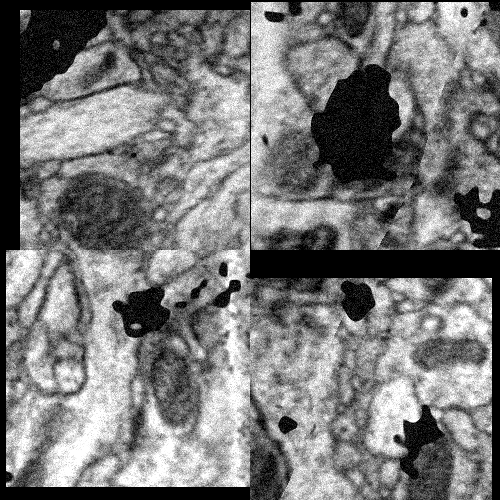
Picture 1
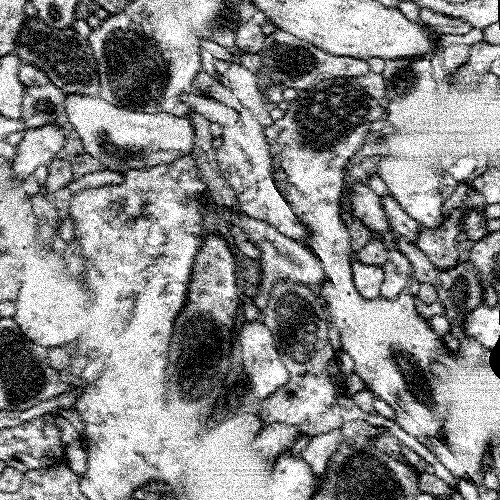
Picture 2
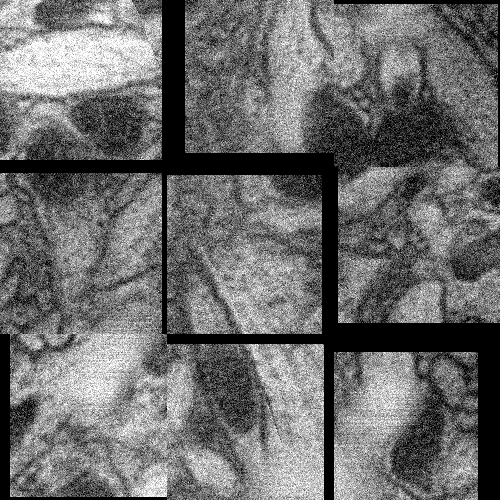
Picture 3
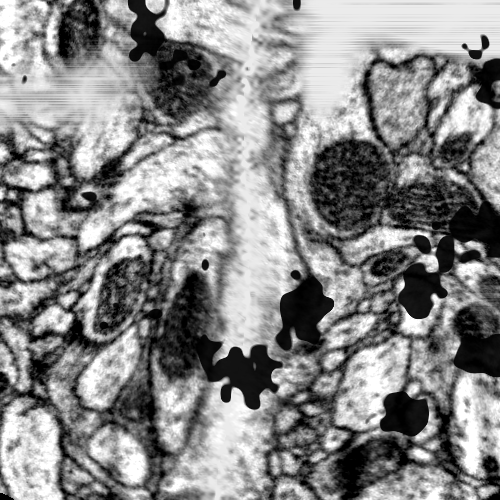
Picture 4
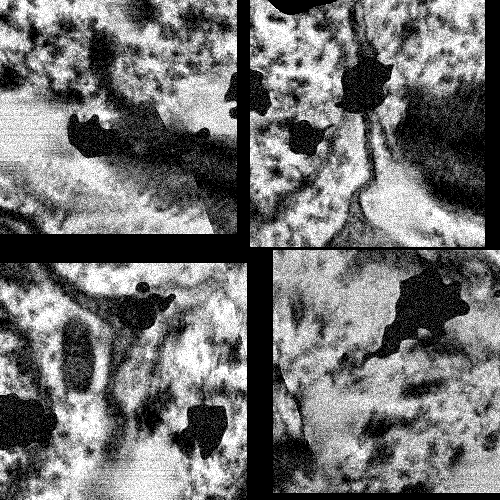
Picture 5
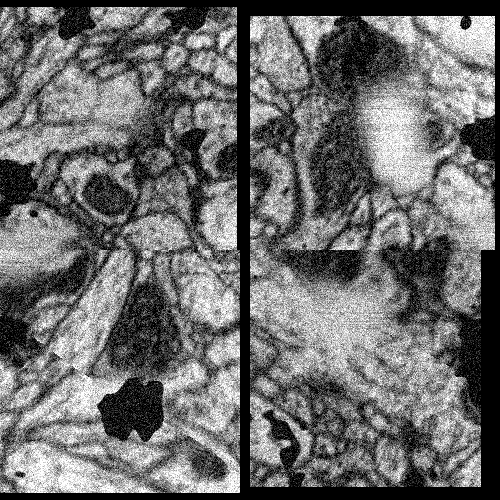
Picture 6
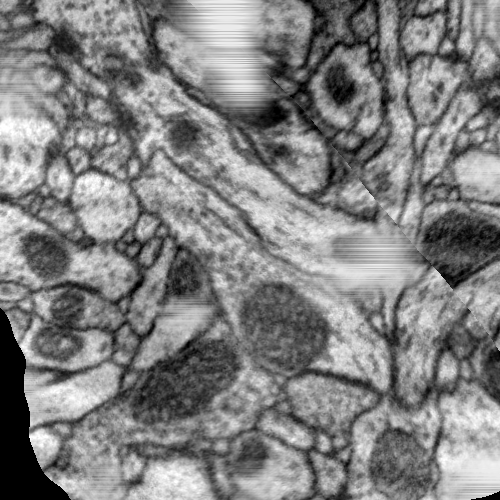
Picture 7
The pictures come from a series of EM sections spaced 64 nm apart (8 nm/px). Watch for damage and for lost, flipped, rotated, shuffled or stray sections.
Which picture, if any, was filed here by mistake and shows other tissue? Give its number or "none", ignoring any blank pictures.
5

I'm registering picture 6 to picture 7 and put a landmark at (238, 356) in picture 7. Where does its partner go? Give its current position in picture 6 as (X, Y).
(351, 111)

